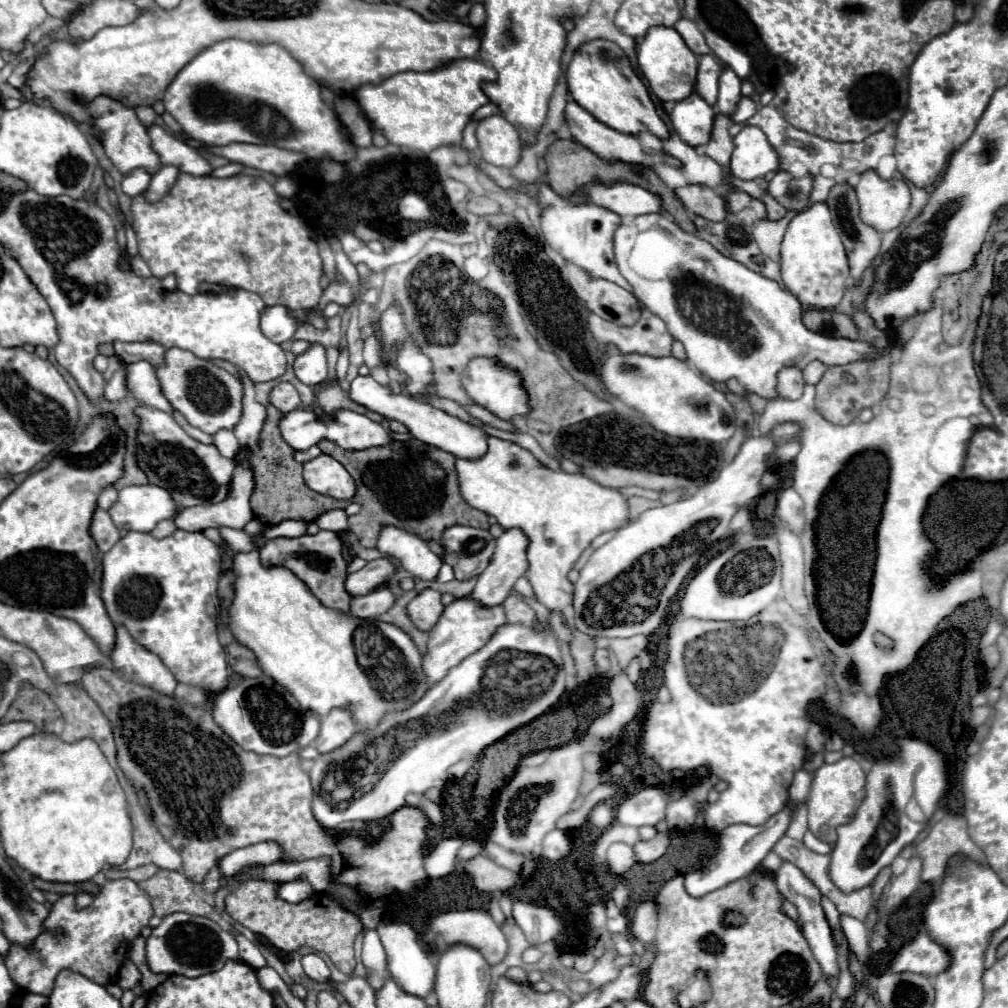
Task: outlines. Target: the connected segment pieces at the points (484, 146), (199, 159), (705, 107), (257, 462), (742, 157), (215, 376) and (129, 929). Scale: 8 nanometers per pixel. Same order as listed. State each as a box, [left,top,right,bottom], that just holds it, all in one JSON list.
[[477,116,521,168],[147,124,213,176],[671,94,715,146],[249,406,339,526],[731,126,781,180],[157,348,243,434],[5,880,153,996]]

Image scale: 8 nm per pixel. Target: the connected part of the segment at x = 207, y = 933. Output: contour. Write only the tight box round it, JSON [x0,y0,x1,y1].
[147,912,239,978]

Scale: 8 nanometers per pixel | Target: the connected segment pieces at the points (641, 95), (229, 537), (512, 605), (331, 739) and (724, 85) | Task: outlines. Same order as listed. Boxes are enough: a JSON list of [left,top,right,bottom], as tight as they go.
[[567,40,671,140],[219,528,251,552],[503,594,539,624],[313,708,357,754],[717,66,741,118]]

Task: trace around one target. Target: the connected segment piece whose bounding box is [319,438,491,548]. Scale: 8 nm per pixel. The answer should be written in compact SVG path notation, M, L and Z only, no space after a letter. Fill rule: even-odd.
M415 438L391 444L365 448L357 452L345 452L331 440L321 440L319 448L339 460L355 478L357 484L365 484L359 488L357 504L361 504L359 516L349 518L349 530L359 538L365 548L373 548L377 544L379 530L385 524L395 524L407 532L421 536L423 540L435 540L441 544L443 530L453 524L465 524L475 528L489 528L489 516L481 510L471 508L459 494L459 480L455 476L455 458L441 450L435 450ZM457 492L457 510L455 510L455 494ZM383 504L383 506L381 506Z

